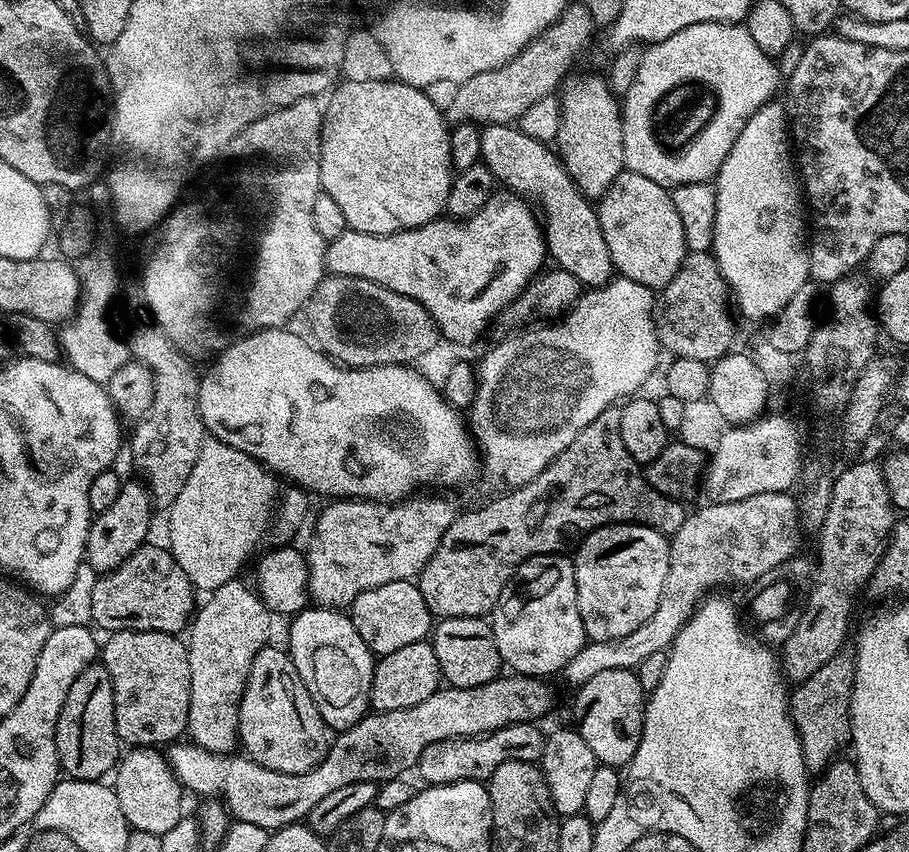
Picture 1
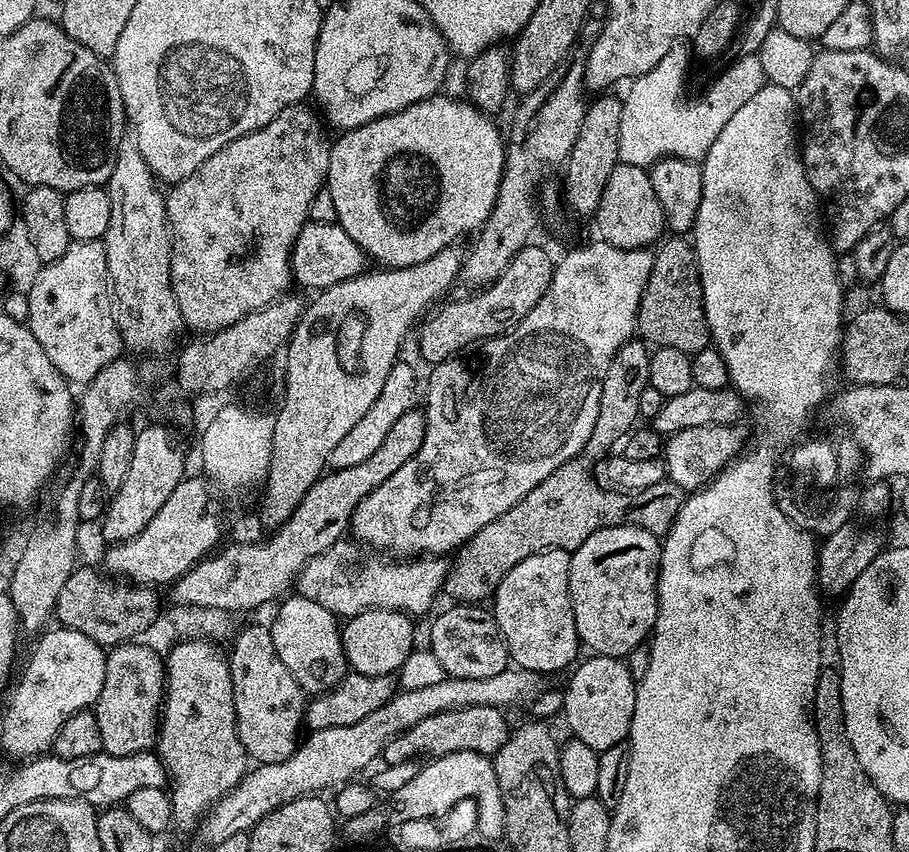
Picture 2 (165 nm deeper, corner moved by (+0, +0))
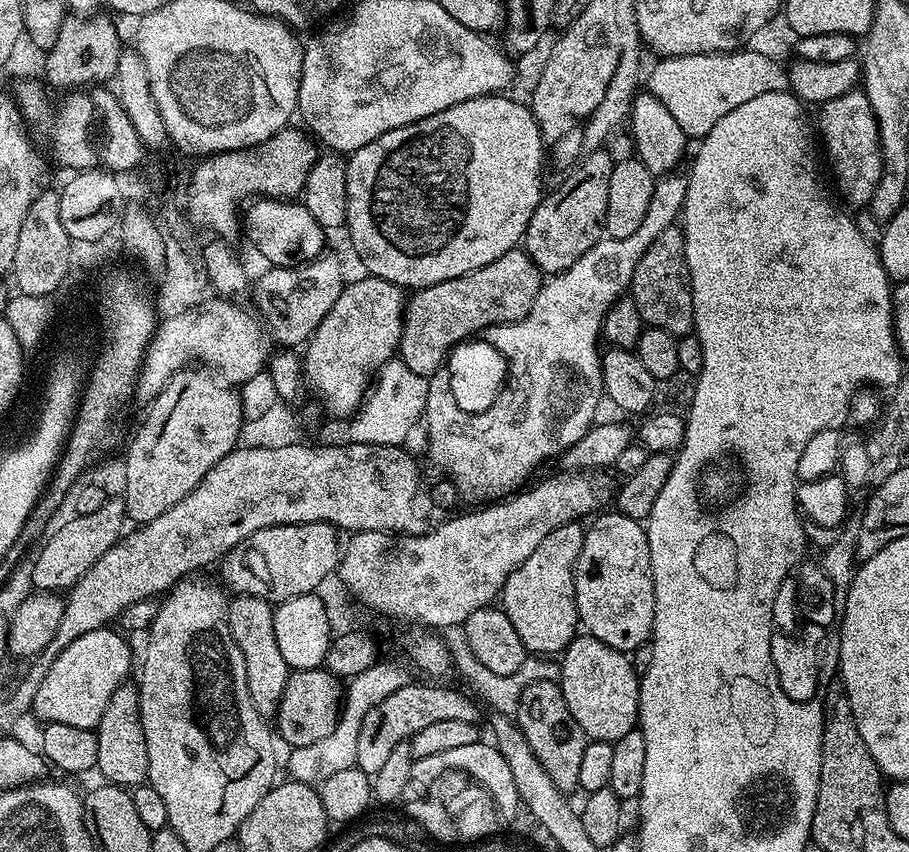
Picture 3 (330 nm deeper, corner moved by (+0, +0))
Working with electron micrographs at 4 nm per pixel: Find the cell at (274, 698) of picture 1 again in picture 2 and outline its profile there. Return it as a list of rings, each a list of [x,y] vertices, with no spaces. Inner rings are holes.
[[[248,624],[235,633],[231,641],[228,669],[232,671],[234,710],[238,738],[244,751],[256,764],[282,762],[294,754],[302,739],[306,693],[300,684],[282,666],[282,658],[274,650],[271,627],[264,624]]]

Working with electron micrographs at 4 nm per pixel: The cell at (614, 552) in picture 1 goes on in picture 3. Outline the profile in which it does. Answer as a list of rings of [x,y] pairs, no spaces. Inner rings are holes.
[[[619,510],[611,511],[605,516],[597,515],[591,521],[593,524],[587,525],[584,533],[582,554],[576,563],[576,615],[587,635],[598,638],[598,642],[614,650],[631,654],[652,634],[654,582],[650,570],[650,546],[648,545],[648,533],[641,521],[624,516]]]

